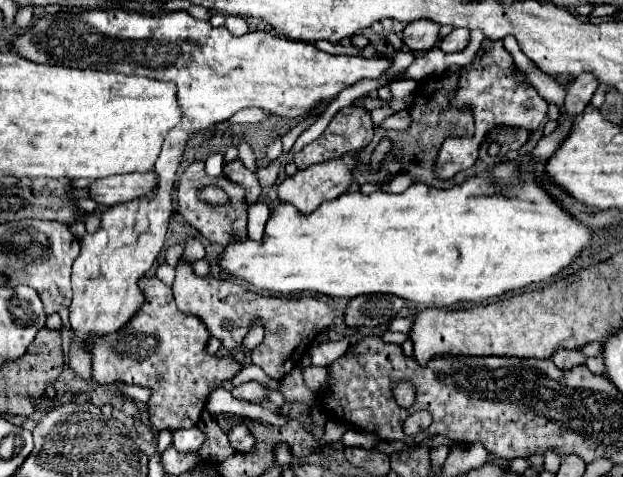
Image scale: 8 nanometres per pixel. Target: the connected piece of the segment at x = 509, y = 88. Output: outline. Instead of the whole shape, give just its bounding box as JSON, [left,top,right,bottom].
[451,39,547,149]

